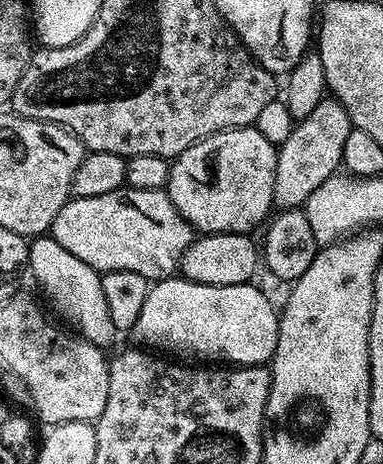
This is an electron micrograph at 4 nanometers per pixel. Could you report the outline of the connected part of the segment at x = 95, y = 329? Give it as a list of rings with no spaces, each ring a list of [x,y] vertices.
[[[38,236],[29,243],[28,270],[34,273],[39,288],[46,293],[45,301],[58,309],[57,317],[63,323],[71,322],[66,324],[92,344],[109,347],[109,342],[116,337],[116,331],[112,324],[112,316],[108,316],[108,304],[104,301],[104,288],[99,271],[84,264],[84,260],[76,260],[72,252],[60,248],[53,236]]]

